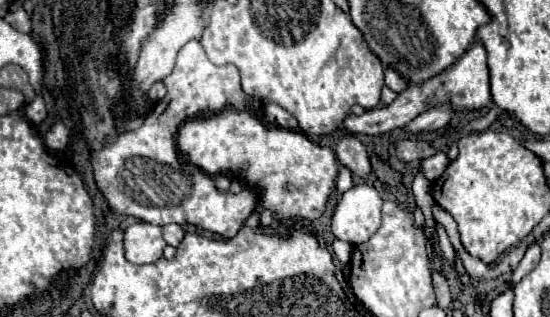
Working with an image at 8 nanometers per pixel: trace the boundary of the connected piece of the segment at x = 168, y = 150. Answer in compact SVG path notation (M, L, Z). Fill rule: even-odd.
M189 40L177 54L177 62L169 78L165 78L167 94L157 112L149 114L141 128L121 132L99 148L91 150L91 164L95 184L103 192L111 210L145 220L149 224L195 224L203 230L233 238L243 222L253 214L257 206L257 194L251 188L243 188L239 194L221 192L215 188L211 176L203 174L197 166L181 160L175 134L179 126L193 118L215 114L227 106L249 110L245 106L245 92L239 84L239 70L233 64L215 66L207 56L199 40Z

